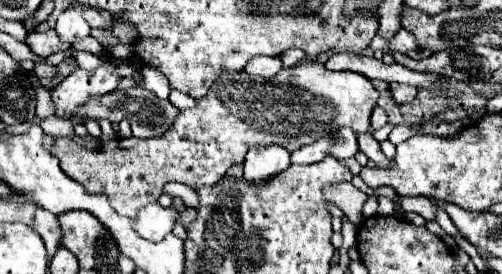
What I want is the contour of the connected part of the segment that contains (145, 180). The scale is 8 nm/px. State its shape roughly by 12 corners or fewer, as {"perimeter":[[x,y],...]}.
{"perimeter":[[319,62],[223,74],[153,140],[51,154],[127,218],[247,150],[369,130],[379,92]]}

